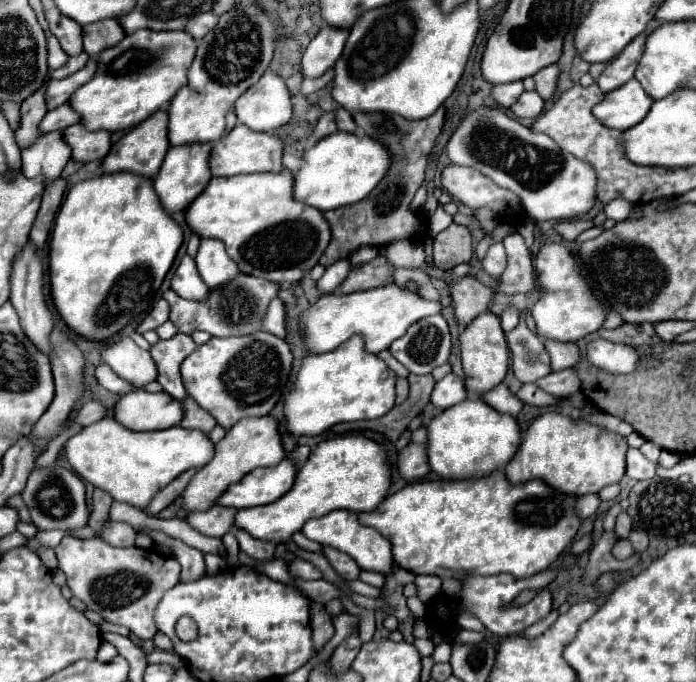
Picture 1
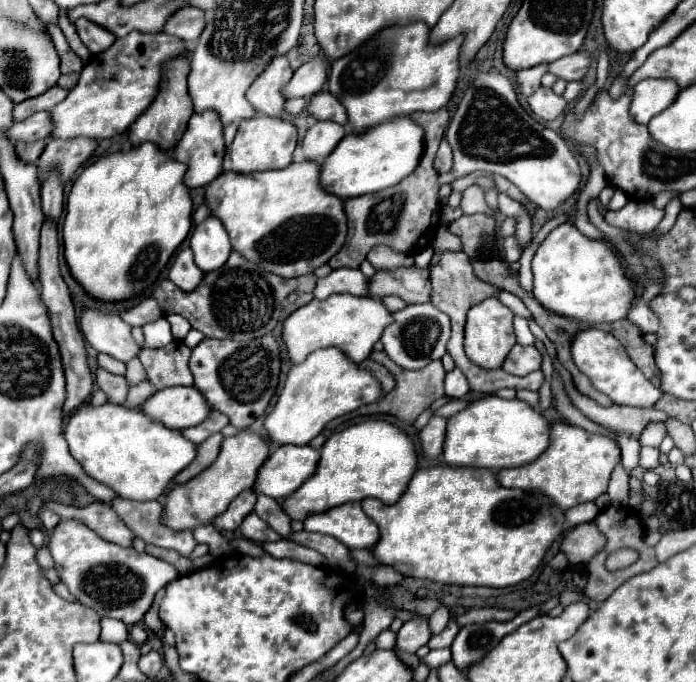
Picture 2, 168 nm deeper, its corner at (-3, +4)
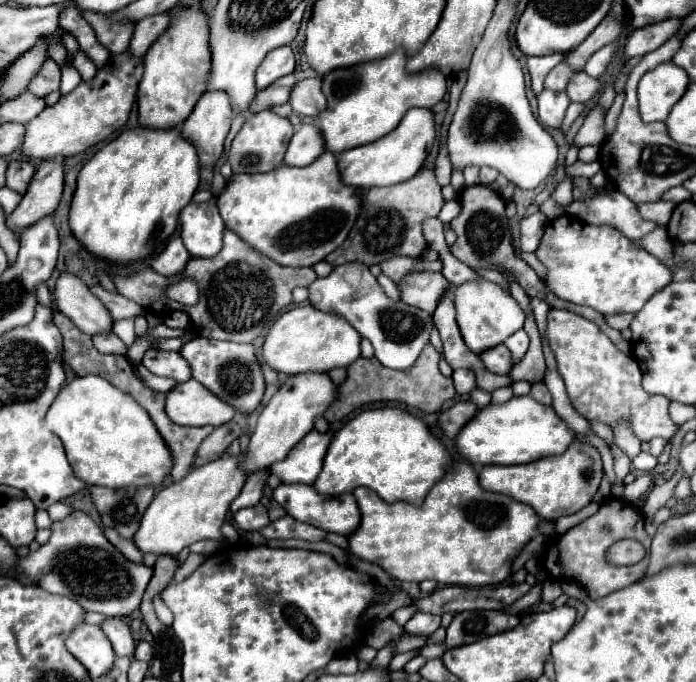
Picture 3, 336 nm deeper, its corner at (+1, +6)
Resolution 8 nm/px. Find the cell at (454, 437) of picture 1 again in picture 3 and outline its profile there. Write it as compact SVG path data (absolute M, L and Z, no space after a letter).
M513 396L503 404L489 404L475 412L475 416L457 434L457 452L471 464L529 464L543 456L565 452L573 442L573 432L555 414L551 406L543 406L531 396Z

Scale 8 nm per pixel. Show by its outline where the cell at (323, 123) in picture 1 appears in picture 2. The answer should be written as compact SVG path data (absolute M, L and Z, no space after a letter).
M333 122L313 124L301 140L301 150L305 158L327 158L339 140L345 136L345 128Z

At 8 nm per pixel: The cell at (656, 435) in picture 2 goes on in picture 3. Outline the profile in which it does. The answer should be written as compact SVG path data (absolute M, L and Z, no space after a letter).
M549 310L547 338L555 352L557 368L567 386L569 400L581 416L605 422L609 426L621 418L627 418L641 442L649 442L657 436L671 440L679 432L679 426L673 424L667 414L669 400L665 396L649 394L641 388L639 364L619 352L597 324L567 310Z

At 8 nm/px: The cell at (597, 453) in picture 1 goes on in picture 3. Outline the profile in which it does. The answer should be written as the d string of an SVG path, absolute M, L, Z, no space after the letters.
M575 440L563 454L547 456L521 466L483 466L479 472L479 484L489 492L511 496L523 504L529 504L545 520L557 520L567 514L575 514L585 508L603 478L603 464L597 448L589 442Z

